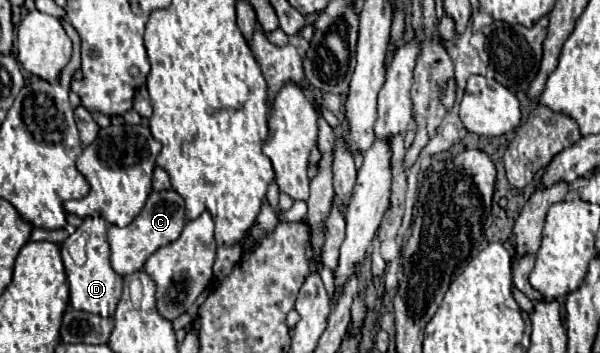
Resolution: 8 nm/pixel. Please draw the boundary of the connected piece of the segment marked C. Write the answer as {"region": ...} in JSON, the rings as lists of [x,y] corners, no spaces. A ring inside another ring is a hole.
{"region":[[[152,191],[144,209],[140,211],[140,215],[124,229],[112,225],[108,229],[108,241],[110,241],[110,263],[112,263],[112,269],[126,277],[126,275],[132,275],[136,271],[140,271],[146,263],[146,259],[160,247],[176,241],[182,233],[186,225],[186,219],[184,219],[184,199],[174,191]]]}

